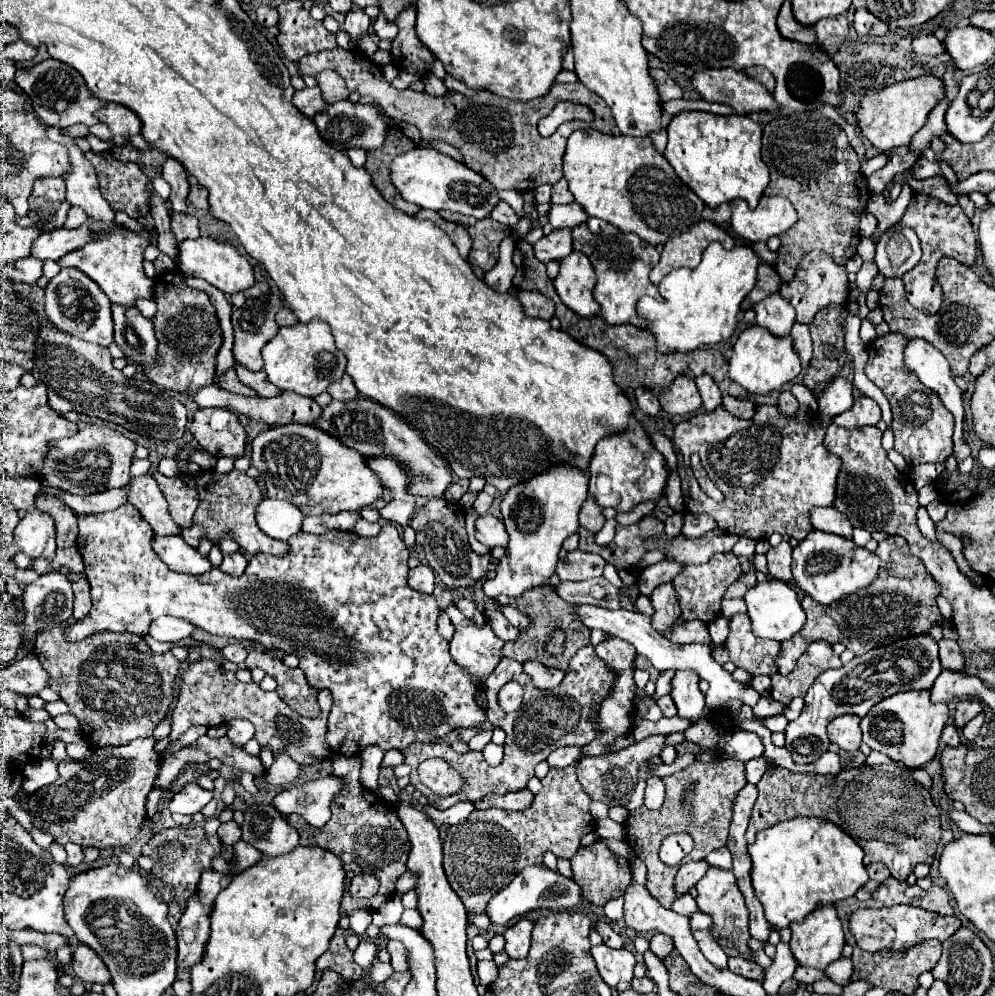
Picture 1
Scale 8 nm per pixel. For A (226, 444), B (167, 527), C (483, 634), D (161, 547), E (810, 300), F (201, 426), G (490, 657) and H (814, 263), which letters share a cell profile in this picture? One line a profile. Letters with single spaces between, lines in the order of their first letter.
A F
B
C G
D
E H

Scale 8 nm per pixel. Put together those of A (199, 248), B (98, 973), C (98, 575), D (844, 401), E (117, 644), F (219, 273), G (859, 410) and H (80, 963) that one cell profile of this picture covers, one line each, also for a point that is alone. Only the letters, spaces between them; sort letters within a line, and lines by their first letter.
A F
B H
C
D
E
G

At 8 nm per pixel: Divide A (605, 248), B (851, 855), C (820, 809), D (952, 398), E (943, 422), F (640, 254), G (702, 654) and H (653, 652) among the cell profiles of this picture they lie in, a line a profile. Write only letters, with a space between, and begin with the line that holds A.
A F
B
C
D
E
G H

